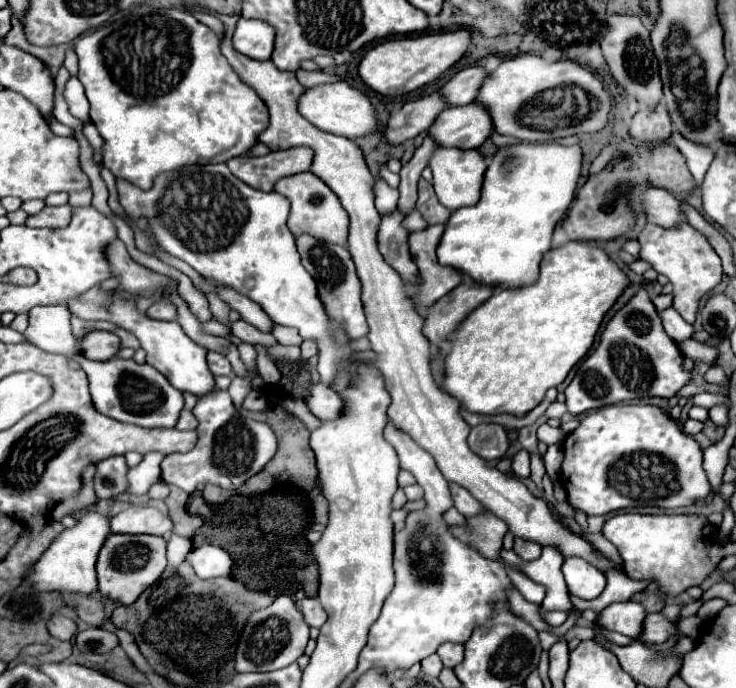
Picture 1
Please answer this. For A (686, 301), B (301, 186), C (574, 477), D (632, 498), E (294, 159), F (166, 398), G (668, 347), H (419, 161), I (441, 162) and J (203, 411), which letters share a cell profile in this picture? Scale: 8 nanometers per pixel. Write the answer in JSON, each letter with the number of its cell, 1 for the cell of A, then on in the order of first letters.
{"A":1,"B":2,"C":3,"D":3,"E":4,"F":5,"G":6,"H":7,"I":8,"J":9}

